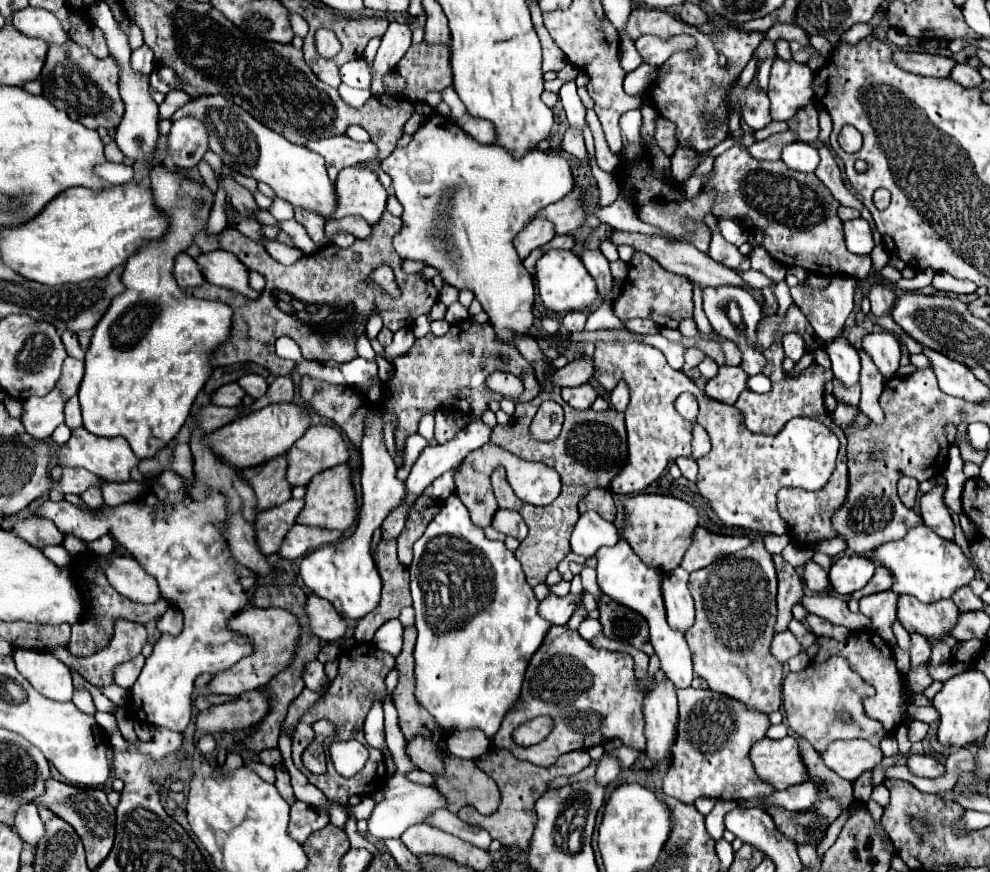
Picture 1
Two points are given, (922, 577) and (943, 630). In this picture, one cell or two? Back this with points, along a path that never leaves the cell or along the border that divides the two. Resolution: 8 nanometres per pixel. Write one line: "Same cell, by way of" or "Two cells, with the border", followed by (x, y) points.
Two cells, with the border (900, 595), (911, 595), (915, 598), (918, 598), (921, 602), (924, 603), (933, 603), (944, 599), (952, 599)

